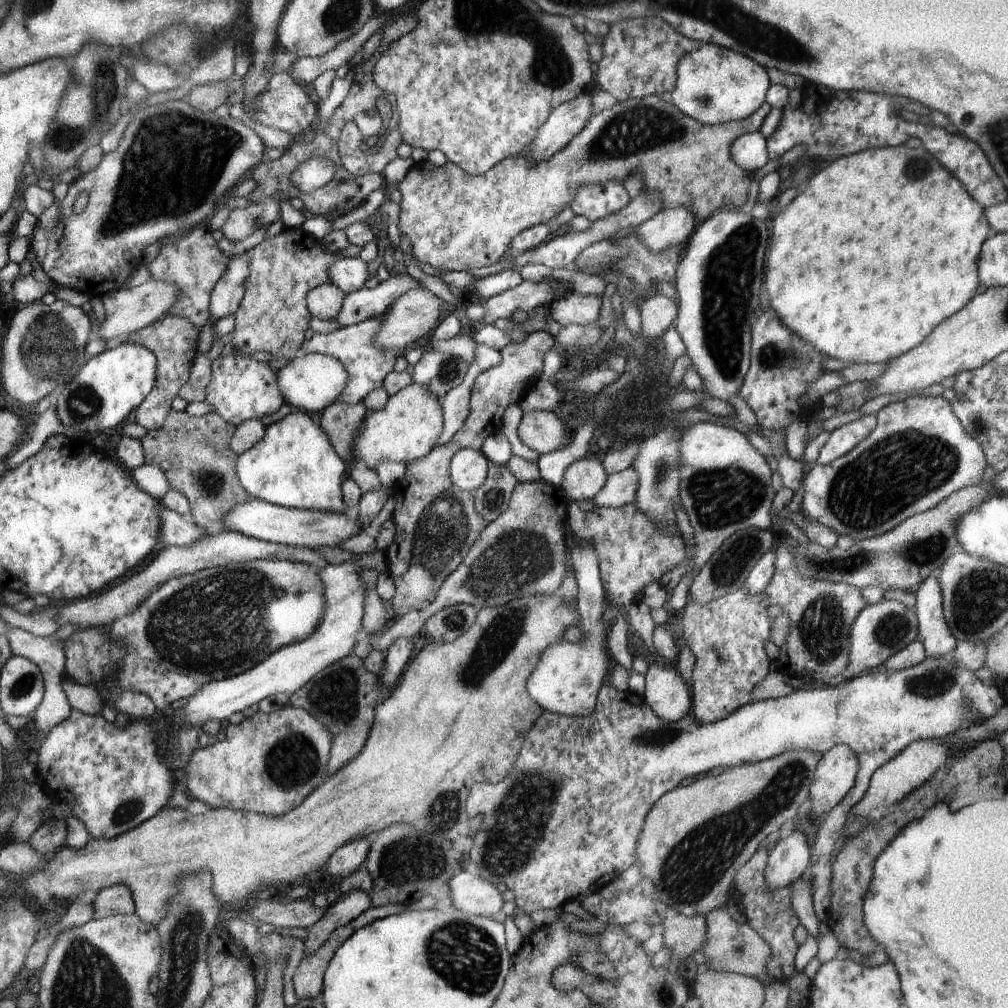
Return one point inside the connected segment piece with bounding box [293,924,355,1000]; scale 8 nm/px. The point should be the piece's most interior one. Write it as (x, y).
(308, 979)

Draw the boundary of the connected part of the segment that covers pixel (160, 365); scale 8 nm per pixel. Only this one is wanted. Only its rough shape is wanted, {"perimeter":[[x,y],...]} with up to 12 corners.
{"perimeter":[[168,313],[128,335],[156,357],[132,419],[152,431],[189,382],[199,330]]}

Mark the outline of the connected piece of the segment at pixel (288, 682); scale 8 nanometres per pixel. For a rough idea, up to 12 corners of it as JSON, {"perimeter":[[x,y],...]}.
{"perimeter":[[362,554],[317,570],[320,626],[204,684],[168,719],[200,728],[294,694],[363,636]]}

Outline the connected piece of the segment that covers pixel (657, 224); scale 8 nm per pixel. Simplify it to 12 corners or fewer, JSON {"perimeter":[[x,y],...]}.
{"perimeter":[[682,206],[660,211],[633,235],[648,250],[684,246],[696,226]]}

